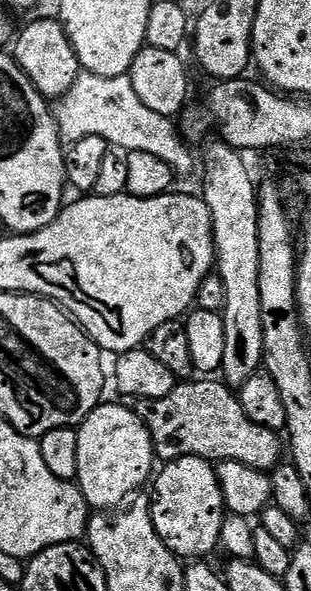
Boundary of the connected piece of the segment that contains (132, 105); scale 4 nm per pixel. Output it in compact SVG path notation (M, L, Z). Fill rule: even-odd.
M81 73L74 85L65 95L58 100L54 107L56 116L56 128L60 131L61 140L65 144L71 145L82 141L82 137L102 137L110 145L115 145L125 153L140 151L144 147L144 119L151 120L153 113L142 105L142 100L138 98L138 93L134 93L134 85L128 80L127 75L119 75L113 79L98 77Z

